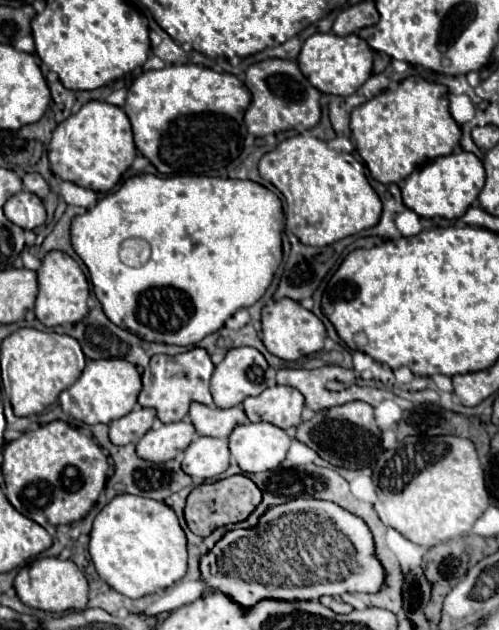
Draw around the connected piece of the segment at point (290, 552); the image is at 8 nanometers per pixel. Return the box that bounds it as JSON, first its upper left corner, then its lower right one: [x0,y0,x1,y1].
[199,499,387,611]

